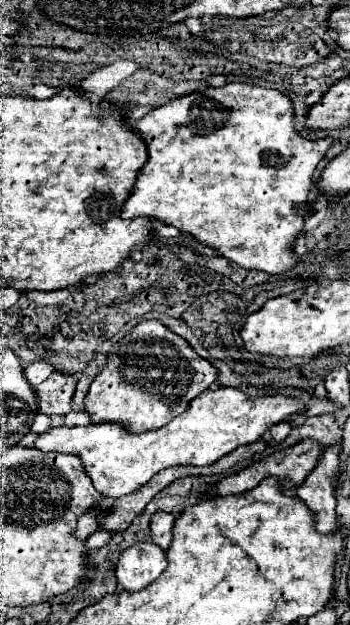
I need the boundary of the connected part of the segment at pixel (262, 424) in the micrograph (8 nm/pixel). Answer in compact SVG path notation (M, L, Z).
M211 386L209 390L199 394L199 398L193 398L187 410L163 428L143 434L131 434L129 430L123 430L123 426L111 422L87 424L79 428L61 426L43 432L35 440L35 448L55 450L63 454L79 454L95 488L103 496L119 498L147 484L149 478L153 478L163 468L179 464L209 466L235 448L257 442L265 430L285 422L289 416L301 410L303 402L299 398L283 394L251 398L239 388Z

